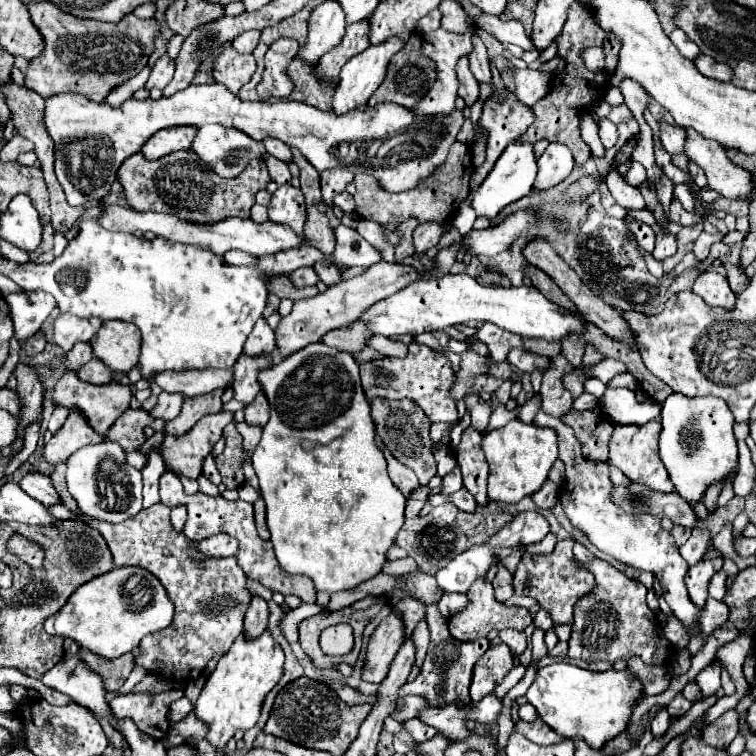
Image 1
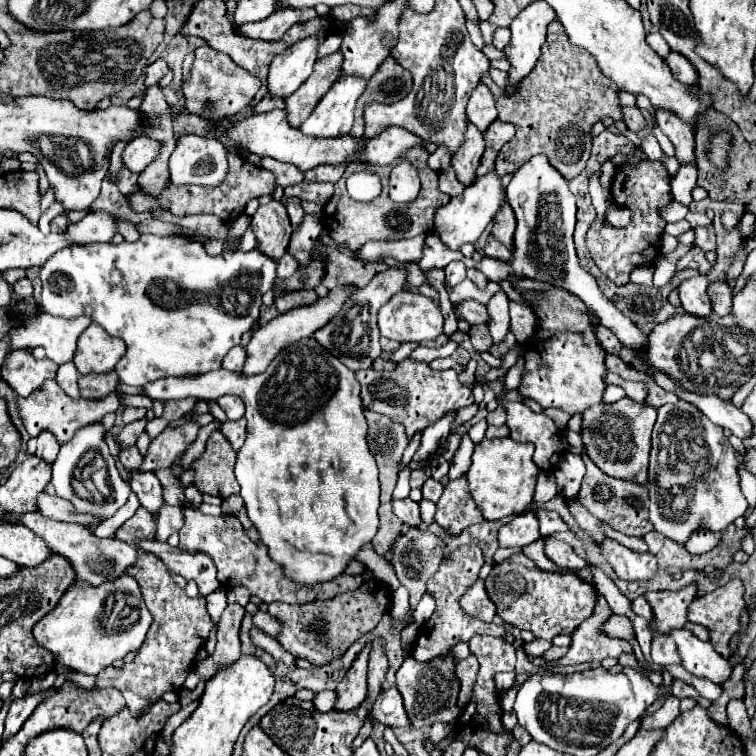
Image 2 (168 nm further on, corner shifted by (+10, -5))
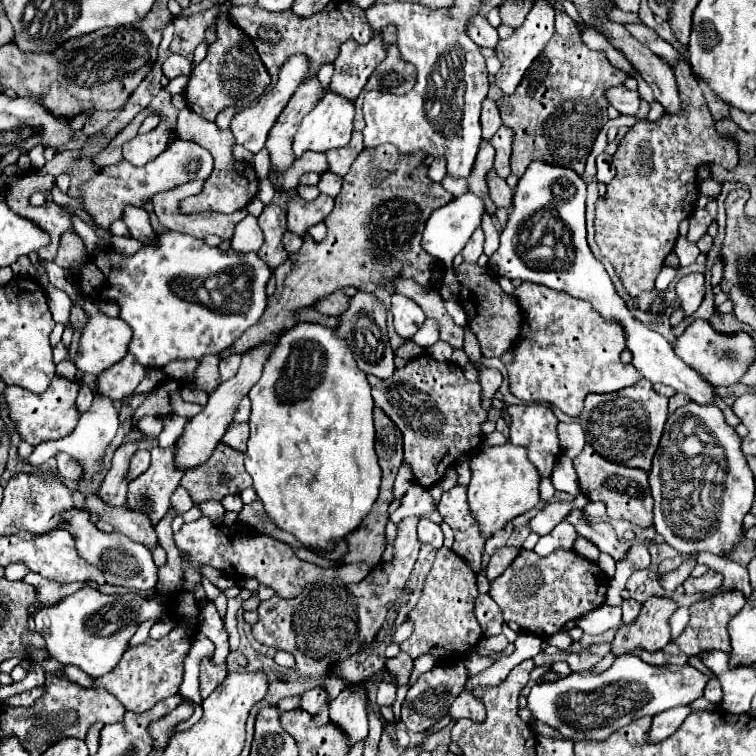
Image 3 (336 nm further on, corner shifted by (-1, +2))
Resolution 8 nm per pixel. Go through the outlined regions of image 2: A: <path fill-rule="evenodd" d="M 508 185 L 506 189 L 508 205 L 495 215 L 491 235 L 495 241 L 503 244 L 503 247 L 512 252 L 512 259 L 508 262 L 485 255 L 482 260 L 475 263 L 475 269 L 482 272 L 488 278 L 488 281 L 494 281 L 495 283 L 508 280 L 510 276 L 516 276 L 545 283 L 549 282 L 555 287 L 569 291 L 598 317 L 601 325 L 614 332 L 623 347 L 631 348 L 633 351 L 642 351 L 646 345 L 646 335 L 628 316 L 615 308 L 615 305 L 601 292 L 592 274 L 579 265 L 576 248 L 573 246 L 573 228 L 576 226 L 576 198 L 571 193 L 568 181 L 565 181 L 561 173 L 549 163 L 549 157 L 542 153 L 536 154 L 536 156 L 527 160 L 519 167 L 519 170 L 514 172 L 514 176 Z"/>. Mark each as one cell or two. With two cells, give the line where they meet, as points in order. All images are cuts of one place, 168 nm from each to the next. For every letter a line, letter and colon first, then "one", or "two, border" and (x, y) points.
A: two, border (507, 205), (511, 208), (516, 220), (512, 253)

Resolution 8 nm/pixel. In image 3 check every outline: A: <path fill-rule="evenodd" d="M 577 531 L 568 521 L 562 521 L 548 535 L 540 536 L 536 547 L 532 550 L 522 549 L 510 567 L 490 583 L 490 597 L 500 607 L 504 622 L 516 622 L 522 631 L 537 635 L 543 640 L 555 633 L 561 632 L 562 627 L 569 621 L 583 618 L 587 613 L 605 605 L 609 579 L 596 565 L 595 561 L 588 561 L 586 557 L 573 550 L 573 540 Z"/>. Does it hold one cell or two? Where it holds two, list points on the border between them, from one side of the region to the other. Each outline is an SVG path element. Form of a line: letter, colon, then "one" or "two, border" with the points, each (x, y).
A: two, border (534, 550), (537, 554), (543, 556), (557, 548), (572, 550)

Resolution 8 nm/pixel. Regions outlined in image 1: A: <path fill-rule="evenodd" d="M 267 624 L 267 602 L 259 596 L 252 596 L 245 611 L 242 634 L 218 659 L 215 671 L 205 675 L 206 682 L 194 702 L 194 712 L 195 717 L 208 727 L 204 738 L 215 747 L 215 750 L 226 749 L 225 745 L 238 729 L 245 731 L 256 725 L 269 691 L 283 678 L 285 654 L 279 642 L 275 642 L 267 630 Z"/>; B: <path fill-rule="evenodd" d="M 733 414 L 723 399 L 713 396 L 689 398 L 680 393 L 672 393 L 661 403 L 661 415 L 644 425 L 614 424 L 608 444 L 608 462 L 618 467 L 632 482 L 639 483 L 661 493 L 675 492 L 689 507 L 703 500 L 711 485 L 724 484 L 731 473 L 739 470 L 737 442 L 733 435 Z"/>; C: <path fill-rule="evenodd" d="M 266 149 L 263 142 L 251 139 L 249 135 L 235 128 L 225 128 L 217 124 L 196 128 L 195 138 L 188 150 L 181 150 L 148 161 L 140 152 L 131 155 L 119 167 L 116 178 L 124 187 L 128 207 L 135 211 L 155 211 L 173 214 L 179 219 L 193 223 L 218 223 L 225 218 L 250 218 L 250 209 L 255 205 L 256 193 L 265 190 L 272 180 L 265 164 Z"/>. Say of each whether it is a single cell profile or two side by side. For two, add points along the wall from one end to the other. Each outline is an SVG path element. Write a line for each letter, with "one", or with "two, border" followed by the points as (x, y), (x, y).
A: two, border (266, 630), (253, 639), (241, 634)
B: two, border (660, 417), (659, 458), (664, 464), (674, 491)
C: two, border (188, 149), (215, 173), (225, 178), (232, 178), (238, 175), (254, 158), (263, 158)

